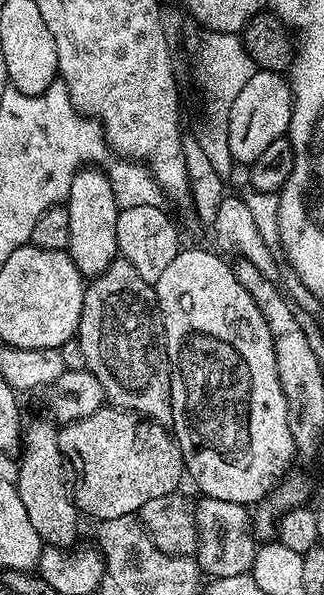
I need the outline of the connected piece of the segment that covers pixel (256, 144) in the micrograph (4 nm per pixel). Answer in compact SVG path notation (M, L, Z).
M268 69L256 71L253 79L241 87L229 111L229 151L233 159L240 166L250 167L274 141L287 137L287 128L294 115L290 80Z

